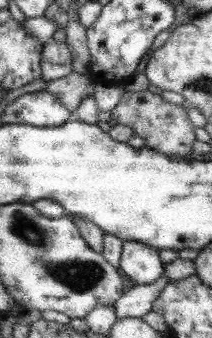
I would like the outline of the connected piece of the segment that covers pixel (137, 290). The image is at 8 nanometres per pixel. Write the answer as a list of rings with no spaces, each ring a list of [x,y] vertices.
[[[161,274],[155,282],[148,285],[133,285],[126,289],[113,303],[113,311],[117,319],[141,318],[151,311],[153,300],[159,296],[159,290],[167,284],[165,275]]]

